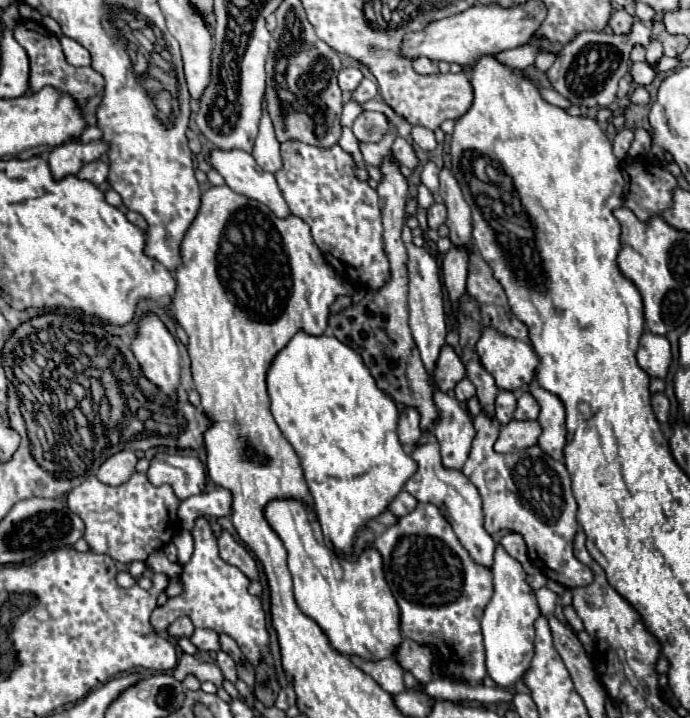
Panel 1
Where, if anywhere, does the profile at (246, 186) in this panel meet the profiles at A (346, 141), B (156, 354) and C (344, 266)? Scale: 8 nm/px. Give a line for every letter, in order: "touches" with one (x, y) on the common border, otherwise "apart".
A: apart
B: apart
C: touches (281, 193)

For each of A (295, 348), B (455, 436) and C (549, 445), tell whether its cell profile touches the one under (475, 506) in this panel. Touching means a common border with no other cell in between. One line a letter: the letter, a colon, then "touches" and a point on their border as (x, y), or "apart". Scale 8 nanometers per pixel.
A: touches (414, 471)
B: touches (441, 458)
C: apart

